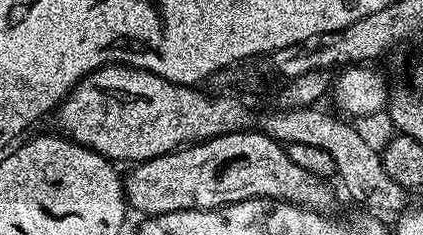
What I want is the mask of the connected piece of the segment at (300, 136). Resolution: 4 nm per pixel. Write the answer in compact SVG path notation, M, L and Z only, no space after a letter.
M310 107L308 109L292 109L291 111L279 111L278 109L266 108L266 113L261 113L257 117L256 132L267 135L272 141L279 141L286 146L295 143L307 143L307 147L320 147L331 155L336 180L341 180L341 185L345 188L345 193L357 205L362 205L362 210L370 214L393 213L397 215L406 208L405 197L407 190L381 165L381 154L373 145L356 129L348 120L340 116L332 117L329 113L324 113L321 107Z

